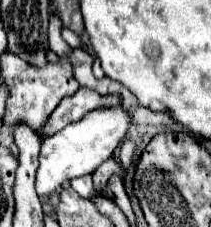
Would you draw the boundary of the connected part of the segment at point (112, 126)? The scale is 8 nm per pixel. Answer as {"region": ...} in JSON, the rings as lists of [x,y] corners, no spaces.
{"region":[[[119,105],[115,109],[93,111],[85,115],[79,123],[71,123],[63,131],[51,137],[45,137],[41,145],[41,153],[39,153],[39,169],[37,169],[37,179],[35,179],[37,195],[49,197],[57,193],[65,181],[93,173],[103,161],[107,161],[113,155],[113,151],[125,137],[129,125],[131,125],[131,119]]]}

